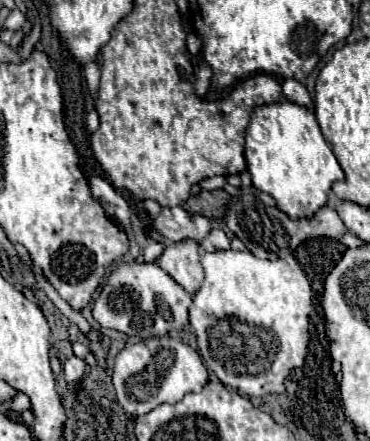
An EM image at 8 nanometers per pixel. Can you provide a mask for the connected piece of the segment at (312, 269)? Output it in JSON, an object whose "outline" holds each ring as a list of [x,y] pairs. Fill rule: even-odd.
{"outline":[[[312,238],[296,248],[296,260],[302,266],[306,278],[312,284],[314,308],[320,308],[320,298],[324,290],[324,280],[334,268],[336,260],[342,258],[342,244],[334,238]]]}

